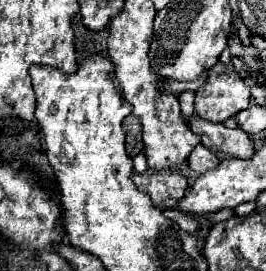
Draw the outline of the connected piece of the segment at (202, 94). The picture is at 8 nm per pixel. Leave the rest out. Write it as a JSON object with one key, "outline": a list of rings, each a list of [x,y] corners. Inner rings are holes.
{"outline":[[[217,62],[207,84],[195,92],[195,114],[209,122],[223,122],[245,110],[249,104],[249,88],[233,70],[233,64]]]}

